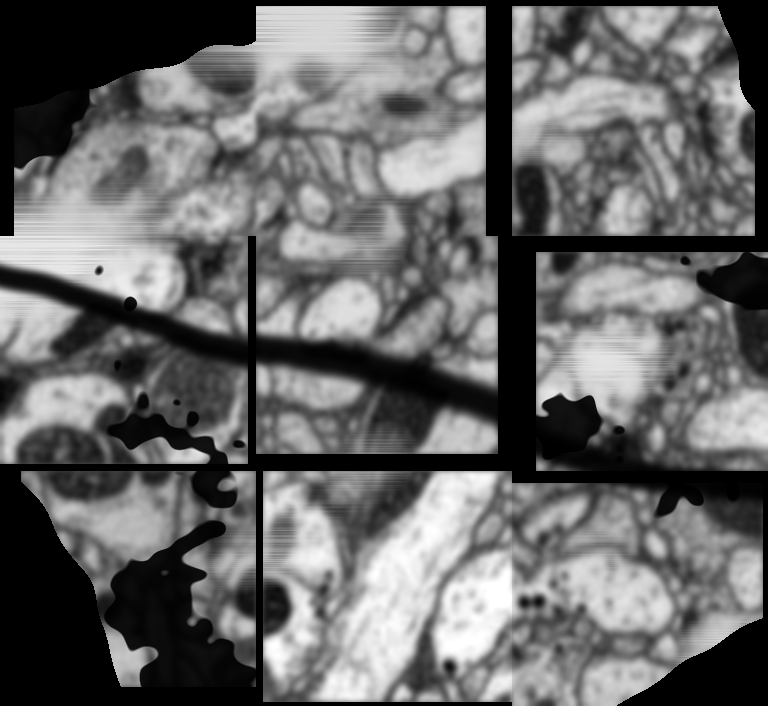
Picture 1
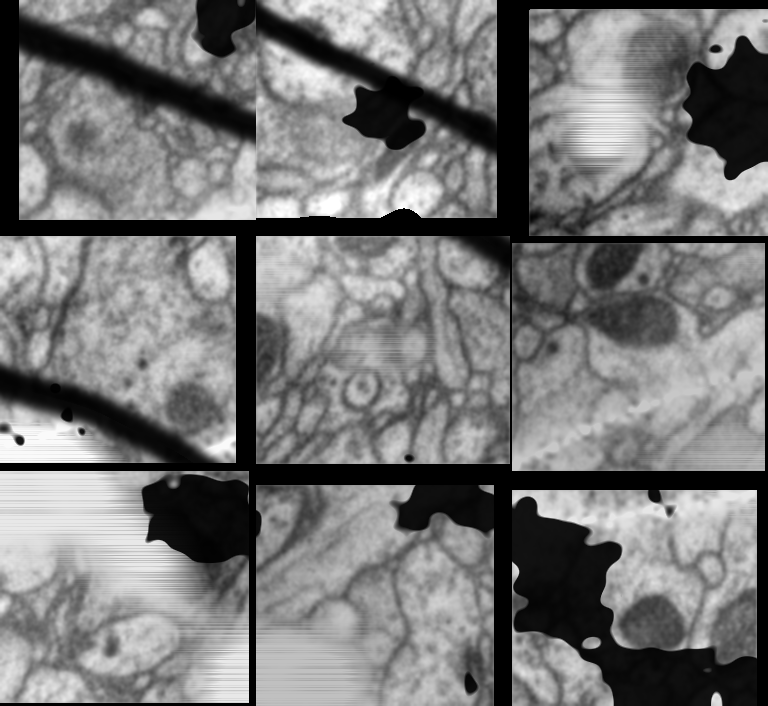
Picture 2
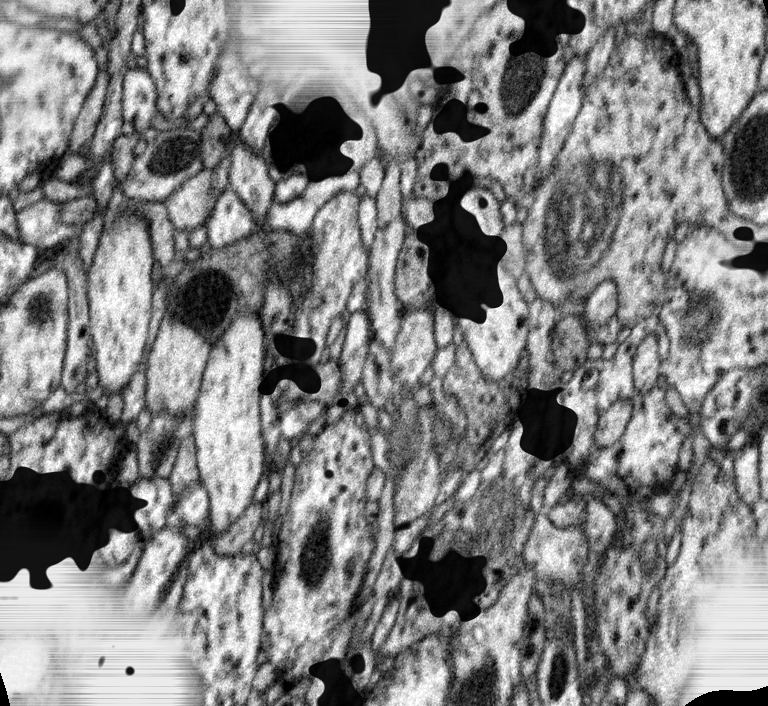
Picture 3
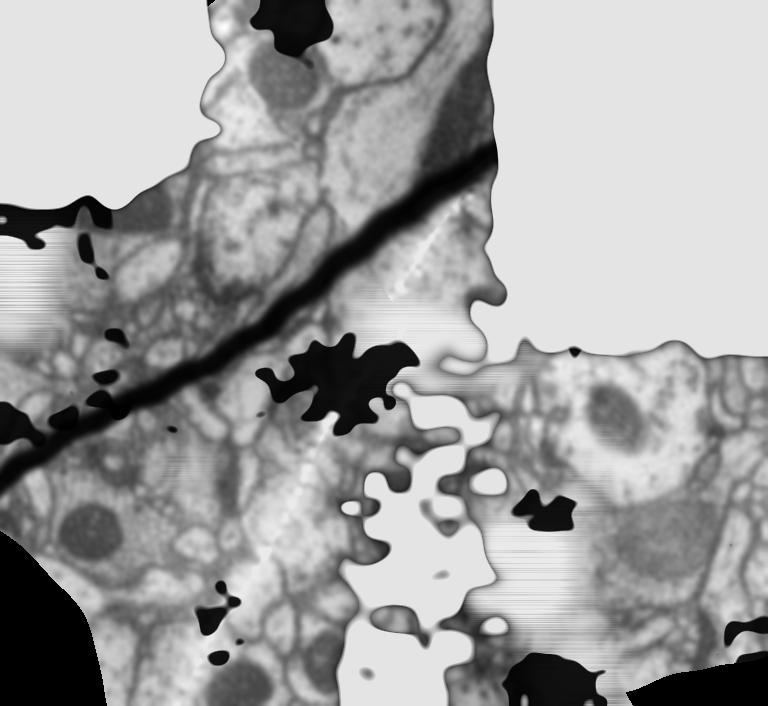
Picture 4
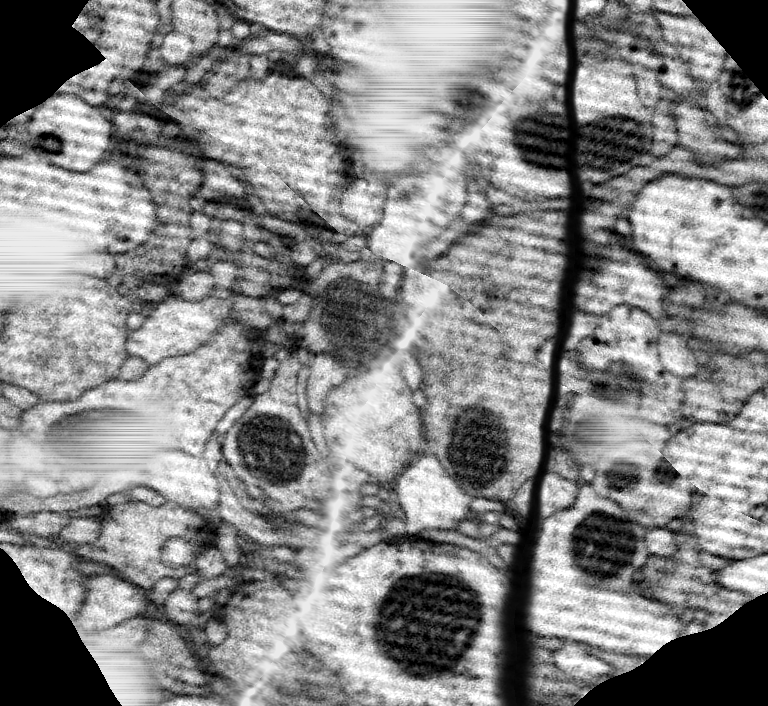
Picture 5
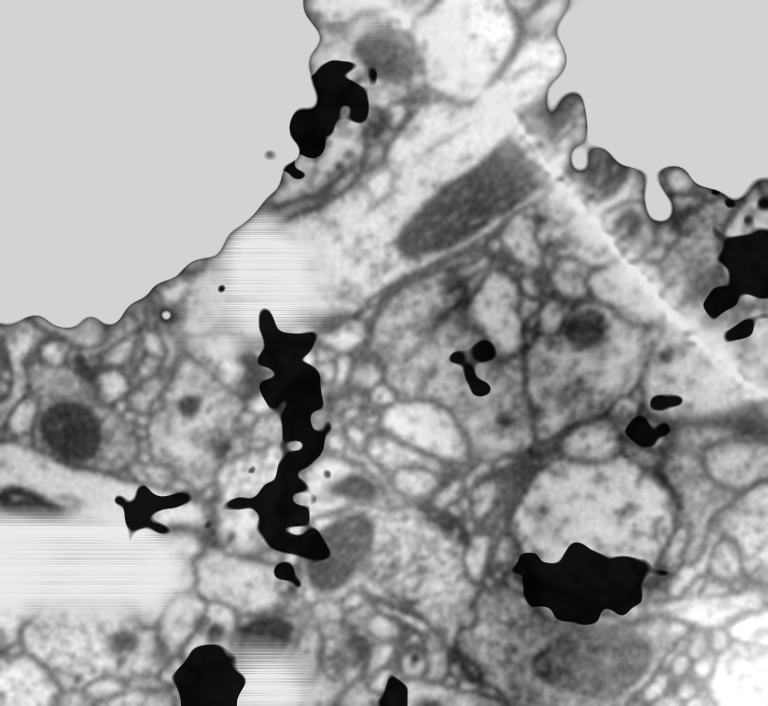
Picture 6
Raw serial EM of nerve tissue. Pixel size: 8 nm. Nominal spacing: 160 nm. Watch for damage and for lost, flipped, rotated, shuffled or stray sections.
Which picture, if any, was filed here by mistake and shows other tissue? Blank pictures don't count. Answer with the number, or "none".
3

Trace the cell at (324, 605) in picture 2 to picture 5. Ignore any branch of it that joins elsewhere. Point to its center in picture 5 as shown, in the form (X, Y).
(676, 357)

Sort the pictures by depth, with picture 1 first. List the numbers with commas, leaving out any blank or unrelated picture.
1, 6, 4, 2, 5

